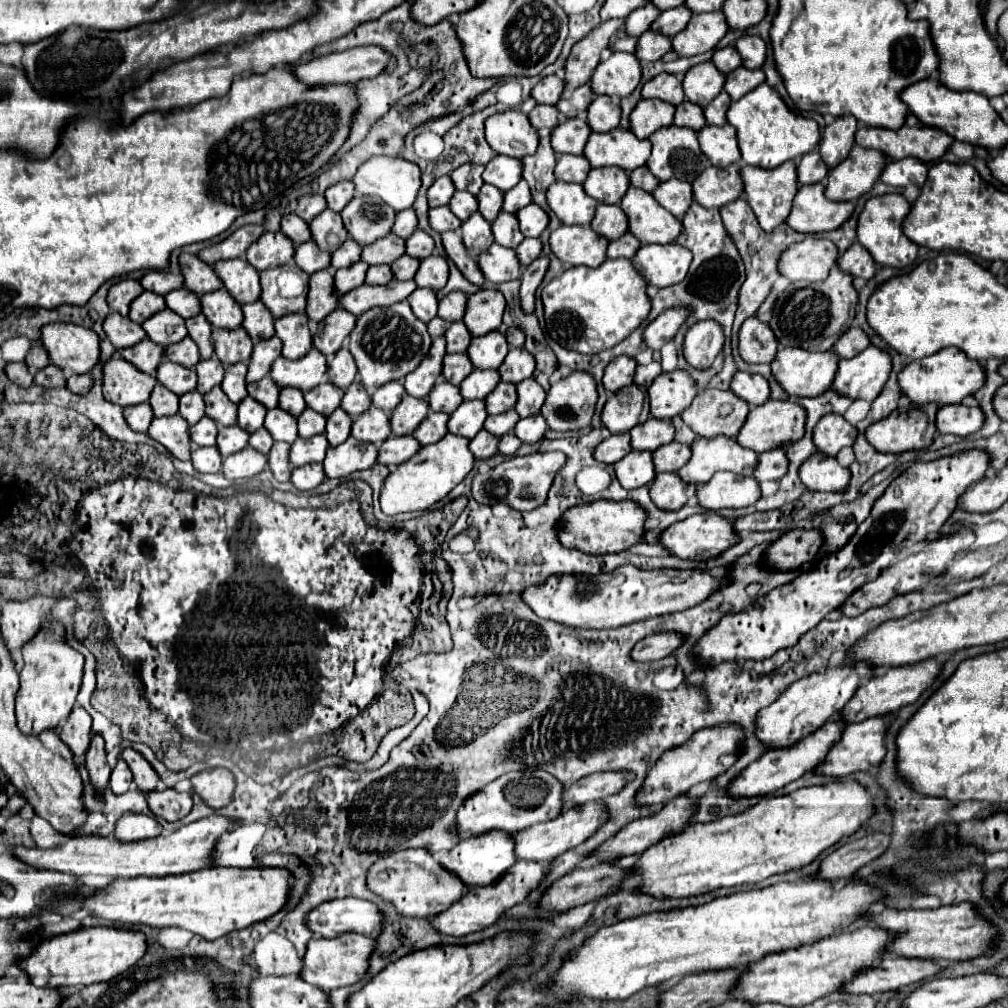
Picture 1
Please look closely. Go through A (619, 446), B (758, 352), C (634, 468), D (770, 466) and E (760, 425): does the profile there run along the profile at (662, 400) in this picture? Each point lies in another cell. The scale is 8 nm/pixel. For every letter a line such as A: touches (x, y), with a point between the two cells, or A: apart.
A: apart
B: apart
C: apart
D: apart
E: apart

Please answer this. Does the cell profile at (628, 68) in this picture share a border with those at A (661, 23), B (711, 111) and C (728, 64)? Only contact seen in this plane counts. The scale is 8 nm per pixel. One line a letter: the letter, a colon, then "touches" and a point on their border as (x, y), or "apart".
A: apart
B: apart
C: apart

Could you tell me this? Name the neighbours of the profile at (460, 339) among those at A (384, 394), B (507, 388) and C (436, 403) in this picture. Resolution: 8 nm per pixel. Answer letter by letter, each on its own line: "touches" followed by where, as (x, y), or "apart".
A: apart
B: apart
C: apart

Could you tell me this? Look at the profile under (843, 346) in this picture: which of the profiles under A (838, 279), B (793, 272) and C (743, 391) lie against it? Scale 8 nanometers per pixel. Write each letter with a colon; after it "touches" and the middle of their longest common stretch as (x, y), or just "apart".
A: touches (839, 337)
B: apart
C: apart

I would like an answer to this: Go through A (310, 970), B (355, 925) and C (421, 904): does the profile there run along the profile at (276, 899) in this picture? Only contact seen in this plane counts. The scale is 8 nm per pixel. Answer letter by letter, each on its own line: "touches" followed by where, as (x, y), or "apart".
A: apart
B: apart
C: apart

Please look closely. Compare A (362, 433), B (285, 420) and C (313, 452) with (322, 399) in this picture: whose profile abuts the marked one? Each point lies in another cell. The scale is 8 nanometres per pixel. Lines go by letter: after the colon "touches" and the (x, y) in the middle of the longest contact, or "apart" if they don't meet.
A: apart
B: apart
C: apart

